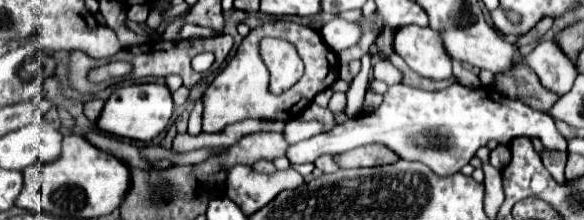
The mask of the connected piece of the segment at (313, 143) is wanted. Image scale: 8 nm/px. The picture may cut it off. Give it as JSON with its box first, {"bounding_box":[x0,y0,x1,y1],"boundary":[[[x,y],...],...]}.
{"bounding_box":[287,85,567,177],"boundary":[[[391,85],[383,95],[381,105],[371,115],[349,119],[329,133],[321,133],[291,145],[287,149],[287,159],[291,165],[313,163],[325,153],[337,155],[359,145],[383,143],[401,159],[421,161],[445,177],[461,171],[461,167],[471,161],[475,151],[487,145],[491,139],[497,139],[505,145],[521,135],[539,137],[547,149],[567,149],[565,137],[557,131],[553,119],[547,113],[535,111],[529,105],[523,105],[523,101],[503,97],[493,87],[471,89],[465,85],[451,85],[431,93],[409,85]]]}

